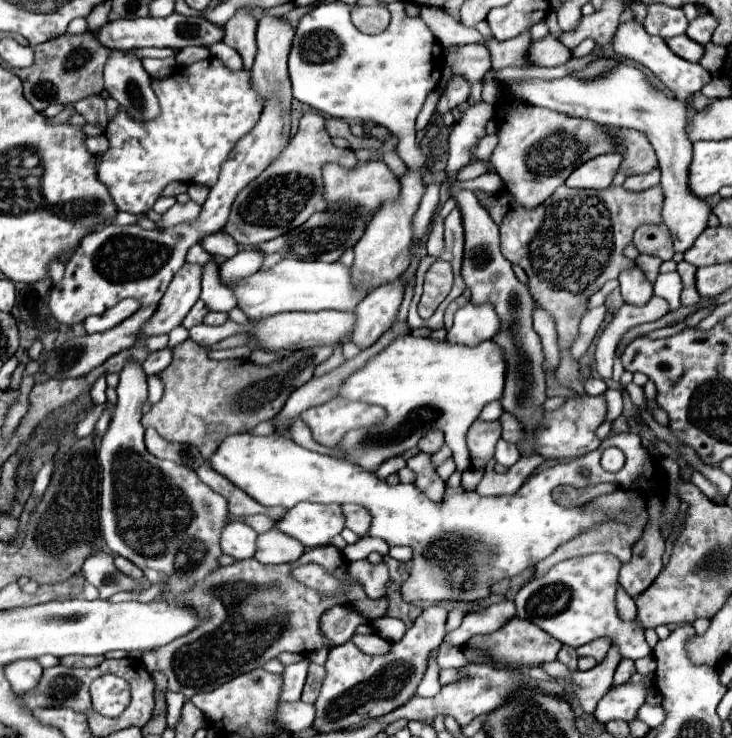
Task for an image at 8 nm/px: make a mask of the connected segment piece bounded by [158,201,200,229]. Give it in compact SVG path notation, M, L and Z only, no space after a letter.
M188 201L188 203L176 203L172 209L168 209L168 213L162 215L162 221L158 223L160 229L164 227L172 227L184 221L192 221L196 219L196 215L200 213L200 205L196 201Z

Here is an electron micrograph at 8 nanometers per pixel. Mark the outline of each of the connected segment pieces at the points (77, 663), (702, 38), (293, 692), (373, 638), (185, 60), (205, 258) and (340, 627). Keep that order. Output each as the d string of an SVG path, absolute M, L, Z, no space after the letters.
M70 655L70 657L62 657L60 663L66 667L96 667L104 661L104 657L84 657L84 655Z
M706 13L706 15L700 15L698 19L694 19L694 21L688 25L686 35L688 35L692 41L696 41L696 43L706 45L706 43L710 41L714 29L716 29L716 19Z
M304 657L302 661L286 667L286 671L282 675L284 687L282 687L280 701L298 701L300 699L300 693L302 693L304 681L306 681L306 673L308 673L308 665L310 665L310 659Z
M376 633L354 635L352 641L358 645L358 649L362 649L368 655L384 655L384 653L390 653L390 649L392 649L392 643L386 641L386 639L382 639Z
M186 47L184 51L176 53L176 63L178 63L178 67L188 67L206 57L210 57L208 47Z
M194 245L190 251L188 251L188 263L198 263L198 265L206 265L208 261L214 261L216 265L222 265L226 261L226 257L220 257L220 255L210 255L206 253L200 245Z
M342 605L342 607L332 607L326 617L322 617L322 633L326 633L326 637L334 643L334 645L342 645L346 643L358 625L364 625L366 621L354 613L350 607Z

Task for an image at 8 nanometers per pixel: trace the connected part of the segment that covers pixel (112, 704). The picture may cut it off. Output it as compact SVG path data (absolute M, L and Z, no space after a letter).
M102 675L90 685L92 709L104 717L118 717L130 701L128 681L116 675Z

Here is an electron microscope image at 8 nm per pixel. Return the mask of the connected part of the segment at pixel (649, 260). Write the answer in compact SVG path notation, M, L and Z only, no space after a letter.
M638 255L636 257L636 265L646 273L648 281L656 281L656 275L658 275L658 267L662 265L662 259L658 257L652 257L652 255Z

